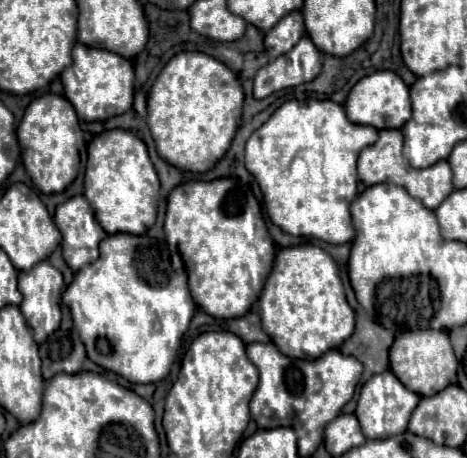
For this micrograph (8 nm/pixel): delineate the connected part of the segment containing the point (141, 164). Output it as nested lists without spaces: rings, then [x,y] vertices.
[[[112,129],[96,135],[88,145],[88,159],[84,175],[84,197],[90,201],[94,215],[106,233],[130,233],[142,235],[156,221],[156,191],[160,189],[160,181],[156,169],[148,157],[146,145],[140,137],[126,129]]]

